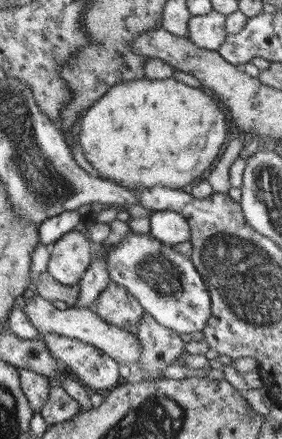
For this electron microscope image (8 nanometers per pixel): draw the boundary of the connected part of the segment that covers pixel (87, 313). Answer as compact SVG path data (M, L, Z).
M37 294L32 297L20 299L21 308L26 313L28 322L36 328L37 338L42 340L41 336L44 333L56 333L60 336L75 338L80 342L85 342L90 346L95 346L104 354L113 358L117 364L130 366L139 360L141 346L139 345L138 337L131 332L118 330L116 326L104 324L99 316L92 308L68 307L64 310L58 310L49 301L42 299Z

